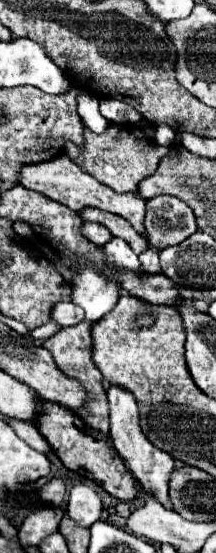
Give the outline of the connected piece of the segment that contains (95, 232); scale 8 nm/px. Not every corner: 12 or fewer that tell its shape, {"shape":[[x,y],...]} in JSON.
{"shape":[[83,221],[83,237],[97,247],[113,235],[99,223]]}

